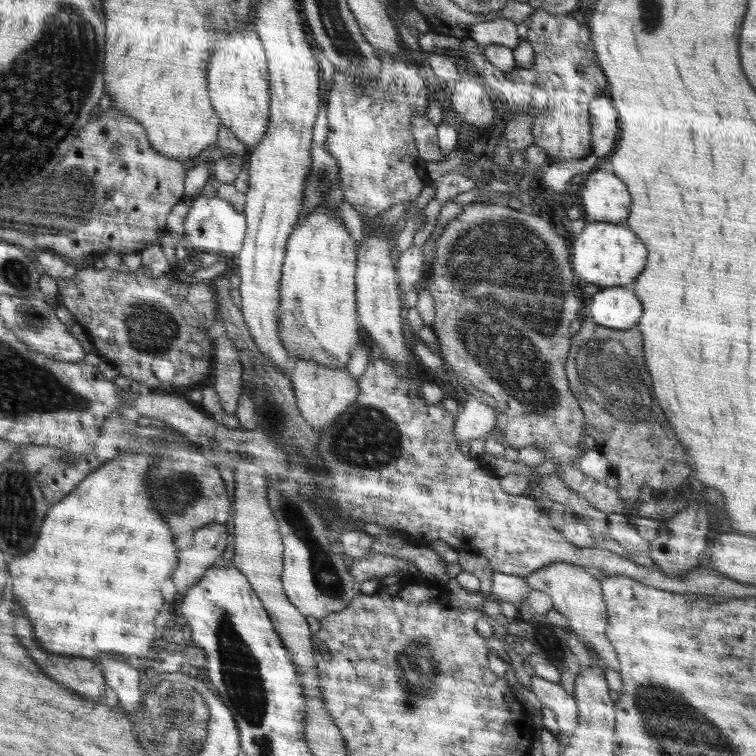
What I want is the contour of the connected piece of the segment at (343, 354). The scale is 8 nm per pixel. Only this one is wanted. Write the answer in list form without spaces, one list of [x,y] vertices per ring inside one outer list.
[[[320,207],[294,227],[281,268],[278,336],[290,355],[344,370],[351,350],[365,339],[357,315],[357,251],[343,221]]]

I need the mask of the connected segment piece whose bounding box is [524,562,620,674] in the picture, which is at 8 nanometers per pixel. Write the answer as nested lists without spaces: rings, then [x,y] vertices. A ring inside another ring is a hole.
[[[564,562],[552,563],[524,577],[532,589],[541,590],[550,596],[553,609],[568,619],[570,634],[577,636],[594,656],[594,662],[604,669],[611,668],[620,674],[618,657],[612,643],[605,635],[608,614],[606,604],[602,600],[601,584],[598,579],[588,573],[586,567]]]

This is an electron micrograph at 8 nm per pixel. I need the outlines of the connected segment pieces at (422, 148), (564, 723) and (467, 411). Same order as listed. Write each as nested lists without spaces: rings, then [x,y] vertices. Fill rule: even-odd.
[[[416,112],[410,120],[410,130],[413,132],[415,143],[424,162],[440,162],[444,155],[437,141],[437,127],[428,120],[427,115]]]
[[[532,676],[529,684],[536,698],[554,713],[555,723],[558,724],[560,736],[567,740],[576,730],[578,724],[577,702],[569,695],[562,685],[552,683],[544,678]]]
[[[470,395],[455,414],[454,434],[459,446],[462,441],[470,442],[496,433],[498,412],[480,398]]]

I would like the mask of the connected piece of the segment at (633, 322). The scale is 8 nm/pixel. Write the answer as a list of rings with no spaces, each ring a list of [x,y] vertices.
[[[616,286],[616,288],[606,288],[606,290],[600,290],[598,294],[594,294],[592,302],[588,305],[590,308],[590,319],[596,324],[613,328],[616,331],[624,331],[636,327],[640,316],[642,316],[642,303],[630,288],[632,286],[622,288]]]

